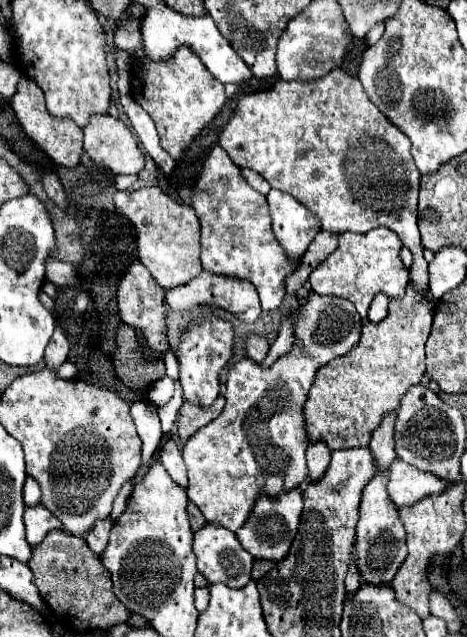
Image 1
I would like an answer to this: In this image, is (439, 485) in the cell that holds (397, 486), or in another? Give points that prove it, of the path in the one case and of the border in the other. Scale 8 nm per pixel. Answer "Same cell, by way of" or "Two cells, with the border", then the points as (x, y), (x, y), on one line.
Same cell, by way of (418, 484)

